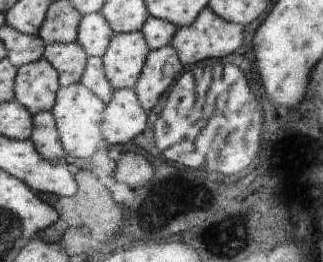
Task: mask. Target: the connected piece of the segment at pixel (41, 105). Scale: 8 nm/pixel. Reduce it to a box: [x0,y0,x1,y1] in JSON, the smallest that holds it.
[17,57,61,116]

